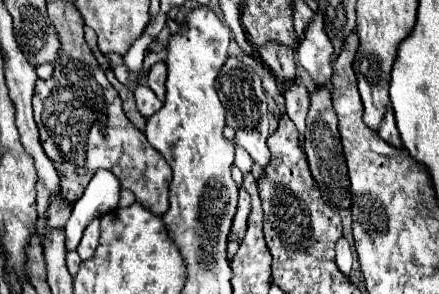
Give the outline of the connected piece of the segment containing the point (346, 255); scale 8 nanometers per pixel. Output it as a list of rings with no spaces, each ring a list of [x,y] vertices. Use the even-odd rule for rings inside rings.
[[[340,238],[336,242],[336,264],[338,268],[348,276],[350,274],[350,268],[352,268],[352,250],[350,250],[350,244],[346,238]]]

